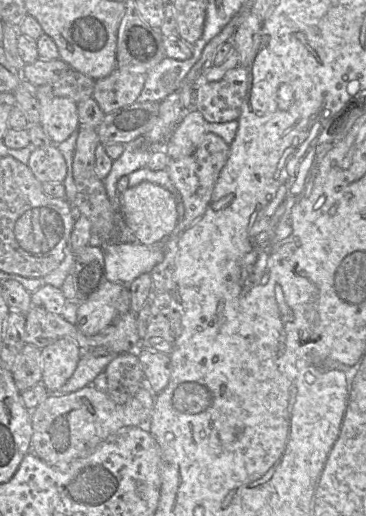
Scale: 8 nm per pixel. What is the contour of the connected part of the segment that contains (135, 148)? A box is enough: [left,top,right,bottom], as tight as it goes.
[103,137,163,211]

